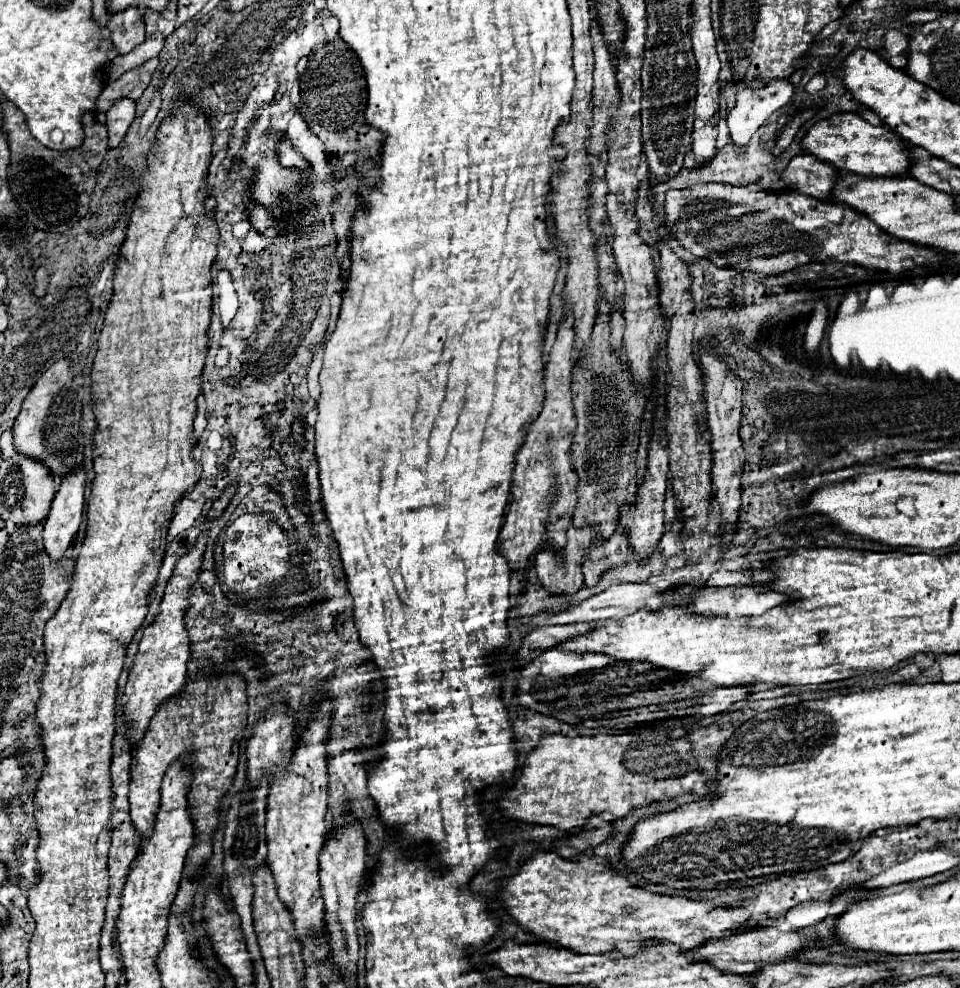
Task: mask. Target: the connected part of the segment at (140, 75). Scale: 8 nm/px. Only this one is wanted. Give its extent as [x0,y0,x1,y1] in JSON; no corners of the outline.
[96,57,158,113]

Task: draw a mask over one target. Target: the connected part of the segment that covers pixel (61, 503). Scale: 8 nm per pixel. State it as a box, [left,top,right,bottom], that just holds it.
[44,465,86,561]

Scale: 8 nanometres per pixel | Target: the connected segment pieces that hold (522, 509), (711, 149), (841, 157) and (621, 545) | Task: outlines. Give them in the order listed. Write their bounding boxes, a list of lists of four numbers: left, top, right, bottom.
[[498,315,576,569],[692,137,716,163],[802,113,910,175],[584,527,628,587]]

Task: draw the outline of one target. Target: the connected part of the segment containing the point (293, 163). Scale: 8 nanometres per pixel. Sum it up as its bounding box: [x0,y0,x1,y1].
[278,137,308,171]

